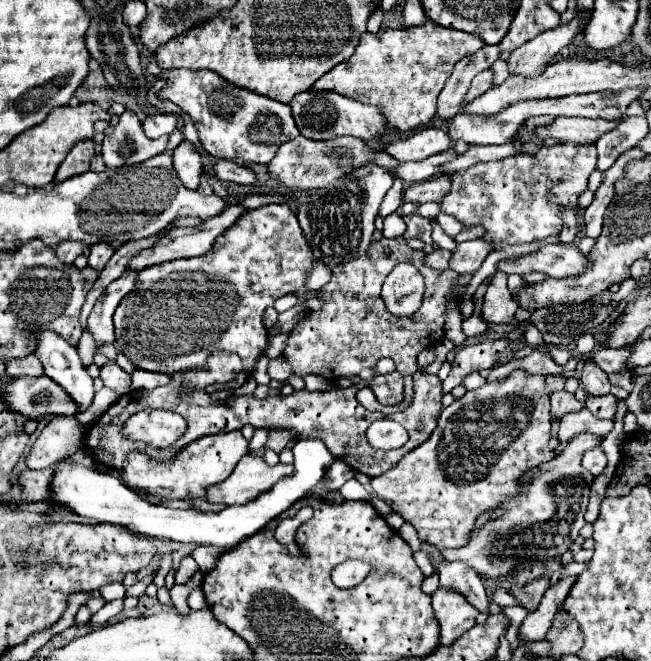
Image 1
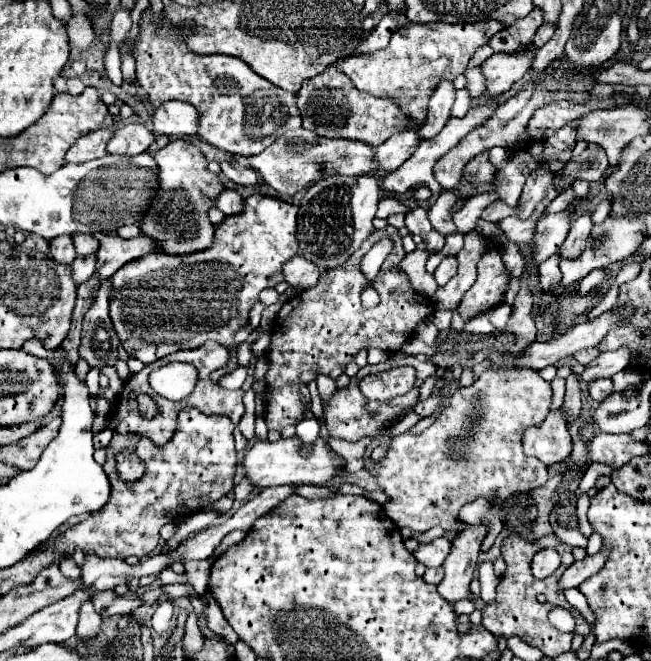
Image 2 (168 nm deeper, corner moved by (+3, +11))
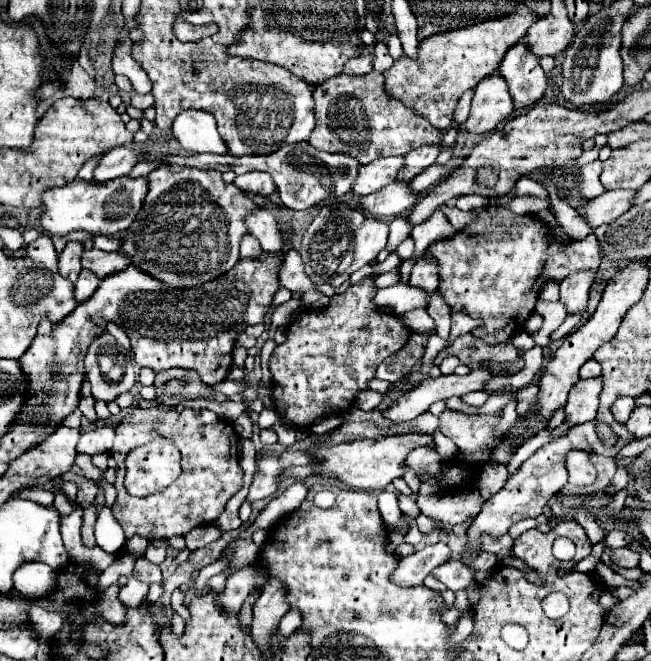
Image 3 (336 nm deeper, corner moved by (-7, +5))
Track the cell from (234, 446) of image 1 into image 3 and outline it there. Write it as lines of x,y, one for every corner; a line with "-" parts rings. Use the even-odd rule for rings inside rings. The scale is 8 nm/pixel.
151,407
137,413
141,413
139,417
151,417
151,419
143,419
143,423
137,423
139,427
147,427
147,423
153,423
151,431
175,443
175,447
181,451
181,457
183,457
183,471
181,471
181,477
177,477
175,483
169,485
165,491
149,495
149,497
131,497
124,485
125,451
121,443
117,443
111,449
111,455
119,465
117,483
115,483
115,489
119,495
113,505
113,515
123,525
127,539
131,539
135,533
139,533
141,537
147,537
149,541
169,539
173,535
189,533
193,527
201,523
217,521
227,501
243,485
243,471
239,465
239,437
235,435
235,455
233,455
231,423
217,417
209,409
201,409
201,411
183,409
183,413
177,413
175,409
161,411
157,407

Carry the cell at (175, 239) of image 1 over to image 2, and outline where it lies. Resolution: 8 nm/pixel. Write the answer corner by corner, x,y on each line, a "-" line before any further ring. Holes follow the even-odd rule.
93,233
93,236
99,241
95,271
101,279
111,277
125,263
129,263
137,257
161,251
161,245
157,245
159,241
149,235
141,235
141,237
133,237
133,239
121,239
117,235
103,235
103,233

